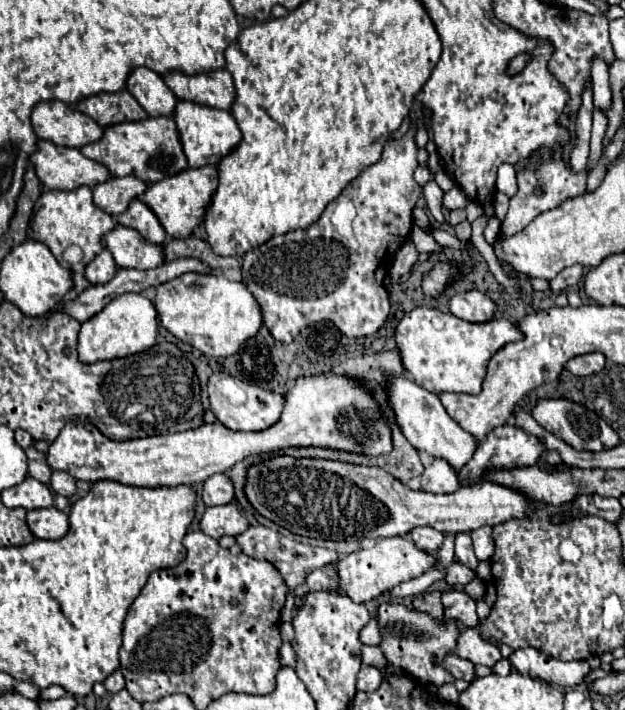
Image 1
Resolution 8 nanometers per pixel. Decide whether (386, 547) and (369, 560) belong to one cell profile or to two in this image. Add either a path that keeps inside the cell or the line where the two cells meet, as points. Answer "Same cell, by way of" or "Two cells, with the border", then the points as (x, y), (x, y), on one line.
Same cell, by way of (381, 558)

